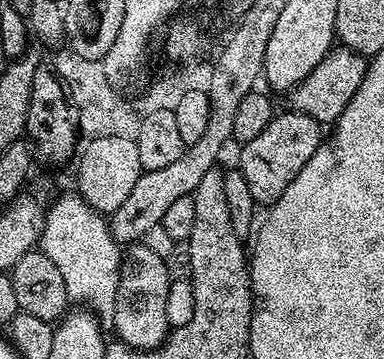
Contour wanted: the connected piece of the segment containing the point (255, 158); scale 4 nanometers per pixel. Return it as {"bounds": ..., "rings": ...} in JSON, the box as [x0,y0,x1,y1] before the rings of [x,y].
{"bounds":[239,111,323,207],"rings":[[[292,111],[278,112],[260,135],[255,135],[255,139],[240,146],[239,168],[243,177],[247,179],[247,188],[251,190],[254,202],[262,207],[274,205],[279,195],[283,195],[283,191],[291,187],[291,179],[295,179],[295,175],[303,171],[307,159],[311,159],[311,155],[315,155],[315,151],[322,144],[323,126],[311,119],[311,115]]]}

